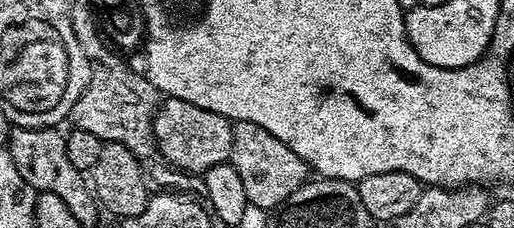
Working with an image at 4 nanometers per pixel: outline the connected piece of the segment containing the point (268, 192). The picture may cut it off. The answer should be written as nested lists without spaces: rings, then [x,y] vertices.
[[[237,122],[234,127],[229,163],[241,176],[242,187],[245,188],[245,196],[250,205],[270,212],[289,200],[289,196],[293,196],[297,188],[309,181],[307,162],[301,160],[301,156],[297,156],[293,148],[281,144],[281,140],[273,136],[273,132],[265,132],[265,128],[252,122]]]

